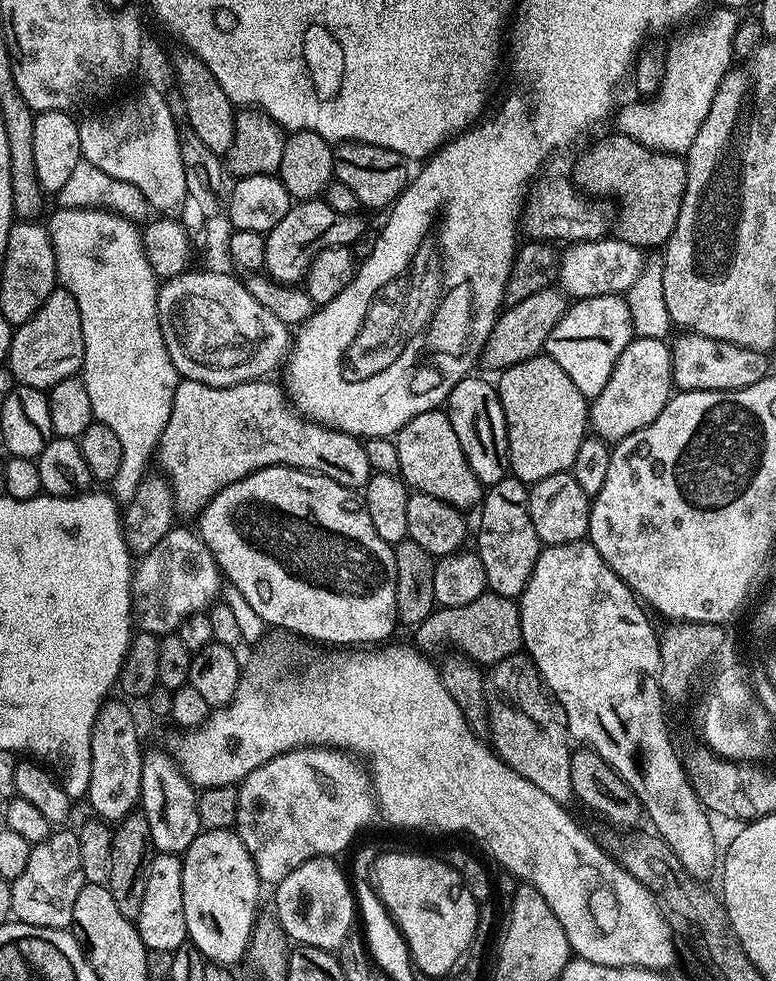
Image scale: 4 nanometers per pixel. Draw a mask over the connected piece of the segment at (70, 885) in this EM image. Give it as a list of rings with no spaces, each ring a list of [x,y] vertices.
[[[53,831],[51,836],[32,846],[30,859],[12,885],[12,916],[21,924],[43,928],[72,928],[74,902],[78,890],[85,886],[82,874],[82,850],[80,838],[75,831]]]

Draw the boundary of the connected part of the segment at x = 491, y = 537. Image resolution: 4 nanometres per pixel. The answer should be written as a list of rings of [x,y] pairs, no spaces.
[[[505,474],[496,484],[487,485],[482,499],[478,505],[480,512],[480,525],[475,525],[474,540],[476,545],[474,551],[482,558],[482,570],[486,570],[486,582],[491,591],[500,596],[510,596],[518,598],[524,593],[524,588],[528,585],[530,574],[534,570],[534,562],[538,562],[540,557],[541,542],[538,534],[534,530],[534,522],[530,522],[530,506],[528,505],[529,485],[523,484],[517,476]]]

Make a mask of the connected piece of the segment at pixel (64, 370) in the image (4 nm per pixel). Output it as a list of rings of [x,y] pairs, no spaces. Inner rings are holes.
[[[57,286],[50,298],[42,302],[40,309],[16,328],[6,367],[16,384],[29,384],[32,388],[47,390],[58,382],[77,375],[83,366],[84,343],[78,302],[74,302],[74,298],[64,287]]]

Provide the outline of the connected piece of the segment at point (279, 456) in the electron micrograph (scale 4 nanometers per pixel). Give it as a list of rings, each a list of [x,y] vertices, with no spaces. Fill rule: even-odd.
[[[261,378],[258,380],[247,380],[245,384],[231,384],[225,388],[215,388],[209,384],[202,382],[194,382],[193,380],[181,379],[177,383],[174,390],[174,402],[170,410],[170,418],[166,422],[166,426],[160,435],[160,443],[158,445],[158,462],[164,466],[163,471],[166,473],[171,485],[172,494],[176,497],[176,511],[184,514],[184,512],[199,513],[201,508],[212,500],[214,494],[220,488],[225,488],[228,484],[248,476],[249,473],[256,471],[257,468],[271,468],[273,466],[283,466],[285,468],[300,468],[303,472],[317,472],[320,476],[330,478],[334,482],[338,482],[344,488],[353,490],[363,489],[368,483],[369,476],[373,475],[370,462],[366,462],[366,450],[363,443],[357,437],[352,436],[348,432],[339,432],[337,428],[329,428],[327,424],[321,424],[319,420],[309,419],[308,416],[301,414],[295,407],[284,405],[284,392],[276,384],[271,384],[271,379]]]

